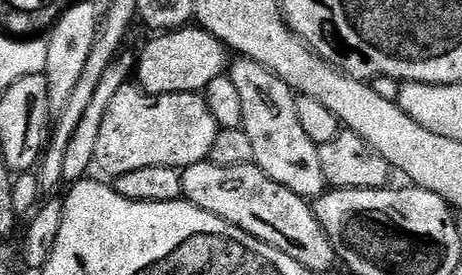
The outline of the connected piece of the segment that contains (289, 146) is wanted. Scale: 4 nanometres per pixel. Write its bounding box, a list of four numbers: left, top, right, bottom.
[228,56,328,199]

